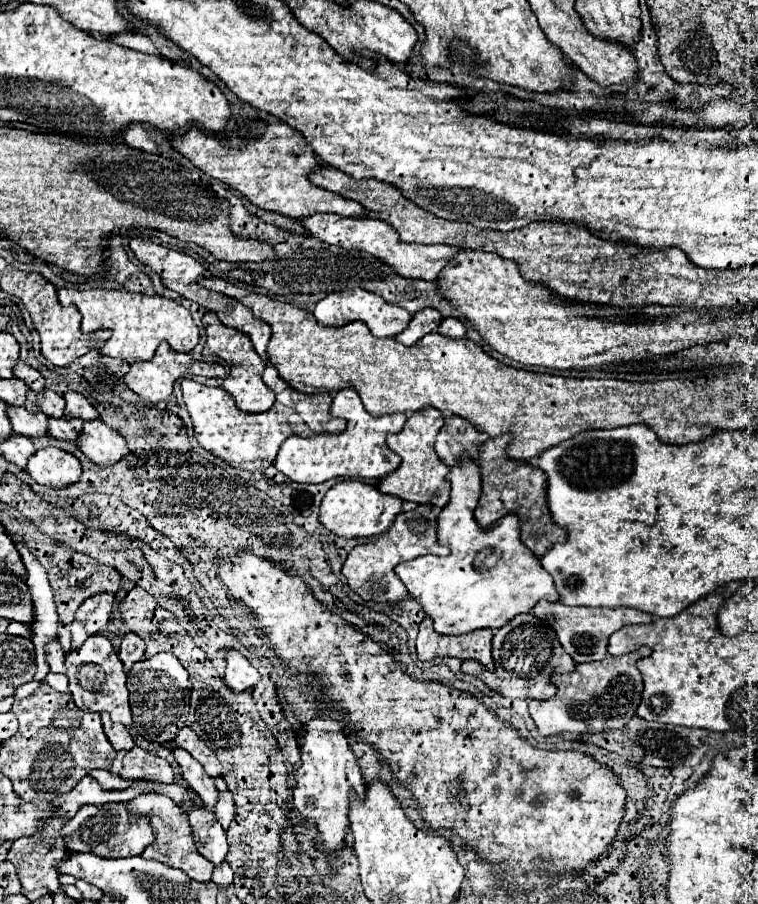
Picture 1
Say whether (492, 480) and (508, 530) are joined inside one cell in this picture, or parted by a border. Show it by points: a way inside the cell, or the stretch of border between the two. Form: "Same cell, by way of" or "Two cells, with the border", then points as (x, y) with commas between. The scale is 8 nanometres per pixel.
Two cells, with the border (477, 523), (482, 529), (487, 529), (496, 521), (502, 520), (505, 516), (509, 516), (509, 514), (514, 514), (519, 519), (521, 544), (529, 549)

